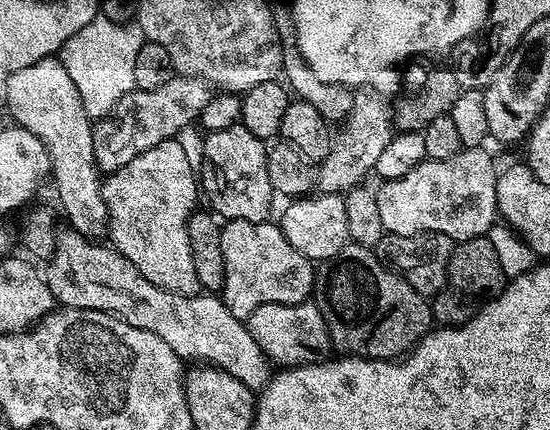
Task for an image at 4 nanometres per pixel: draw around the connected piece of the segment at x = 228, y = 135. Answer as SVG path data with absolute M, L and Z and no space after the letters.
M242 124L212 130L205 134L200 161L200 189L210 200L209 208L226 221L270 221L270 200L276 197L268 179L267 142Z

